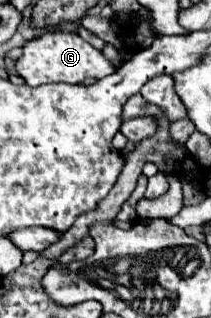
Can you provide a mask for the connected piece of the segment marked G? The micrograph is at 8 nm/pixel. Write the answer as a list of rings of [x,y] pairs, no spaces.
[[[56,29],[56,31],[44,31],[42,35],[24,43],[22,57],[16,59],[16,71],[26,79],[30,87],[38,87],[44,83],[80,83],[88,77],[102,79],[114,73],[114,67],[102,55],[102,51],[94,49],[80,35]]]

